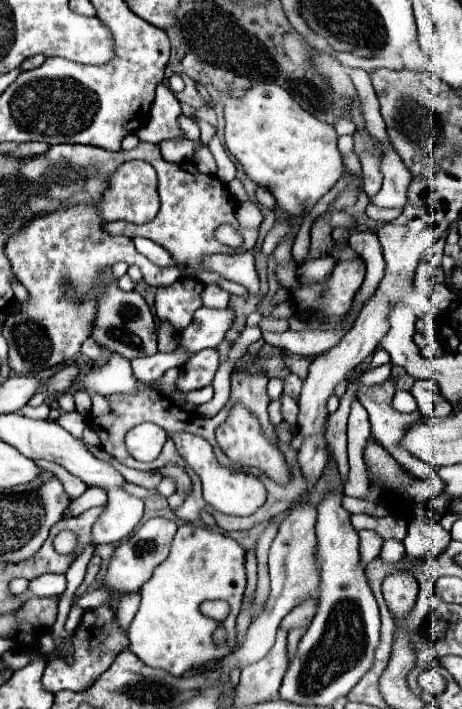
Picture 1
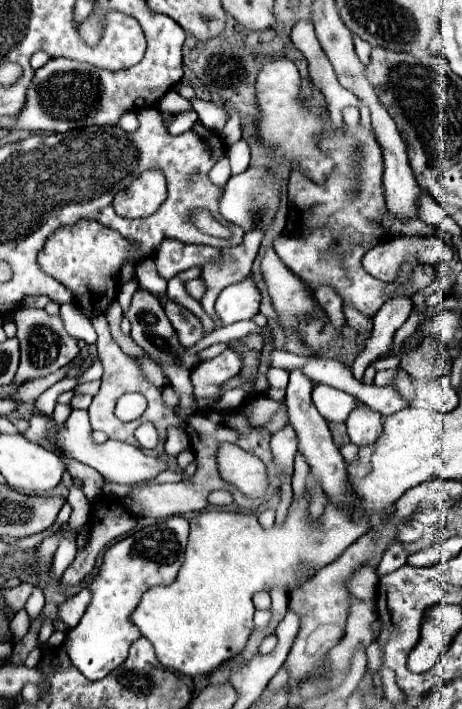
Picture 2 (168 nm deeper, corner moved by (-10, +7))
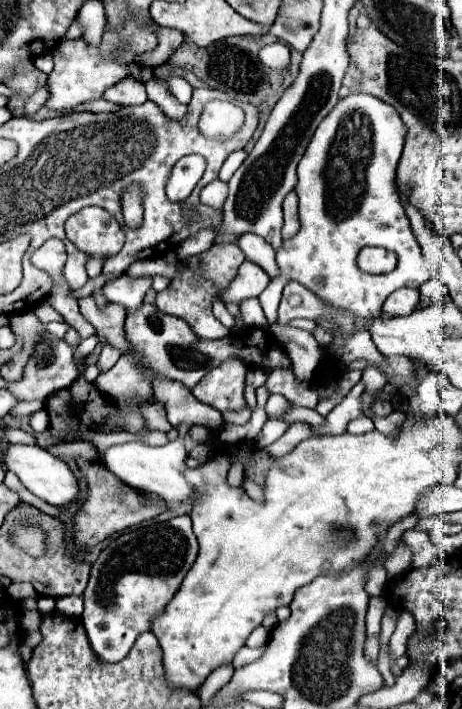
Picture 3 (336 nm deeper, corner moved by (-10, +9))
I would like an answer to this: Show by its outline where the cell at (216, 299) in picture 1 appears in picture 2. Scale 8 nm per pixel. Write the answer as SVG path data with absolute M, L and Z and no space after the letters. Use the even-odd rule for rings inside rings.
M260 230L246 232L242 244L220 250L218 262L212 262L212 264L206 262L206 266L202 270L206 294L200 300L200 304L212 320L218 318L214 312L214 302L216 302L216 296L220 294L220 290L224 290L228 284L244 280L244 276L250 274L252 262L256 258L260 242L262 242L262 236L264 236L264 232L260 232Z

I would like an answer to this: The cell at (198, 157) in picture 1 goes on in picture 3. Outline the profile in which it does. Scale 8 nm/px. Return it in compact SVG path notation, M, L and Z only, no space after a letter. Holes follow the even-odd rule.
M214 180L214 182L210 182L206 188L202 188L202 194L200 194L200 200L204 202L204 204L208 204L208 206L214 206L214 208L222 208L222 202L224 202L224 198L226 198L226 194L228 194L228 186L226 186L226 182L222 182L222 180Z

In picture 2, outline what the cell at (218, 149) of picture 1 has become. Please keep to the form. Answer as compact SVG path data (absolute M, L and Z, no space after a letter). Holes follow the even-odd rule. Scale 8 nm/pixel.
M192 98L190 100L192 108L198 112L202 124L210 130L222 130L224 128L224 122L226 122L226 116L224 116L224 110L218 108L216 104L212 102L204 102L200 98Z

